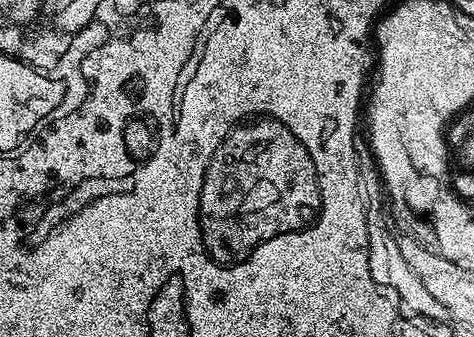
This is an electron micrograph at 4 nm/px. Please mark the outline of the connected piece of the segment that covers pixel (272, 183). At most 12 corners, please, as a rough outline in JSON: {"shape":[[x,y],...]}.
{"shape":[[275,111],[231,119],[195,231],[239,271],[323,223],[323,171]]}

